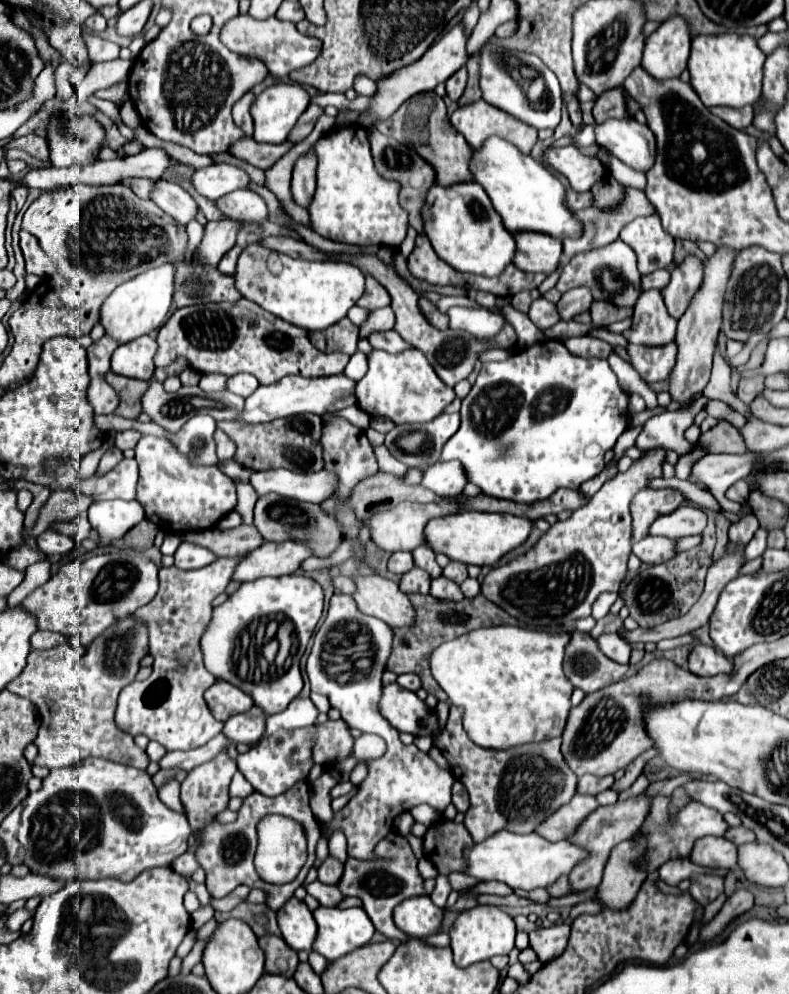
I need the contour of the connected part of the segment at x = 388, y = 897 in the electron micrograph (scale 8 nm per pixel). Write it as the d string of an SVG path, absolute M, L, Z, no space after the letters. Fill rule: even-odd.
M388 833L378 845L376 845L376 855L380 857L380 861L358 861L358 859L348 859L348 863L344 865L344 875L338 883L340 891L346 897L360 897L364 903L364 911L368 913L370 921L374 923L374 927L384 933L390 939L399 940L401 943L408 940L408 936L400 931L398 927L394 927L392 921L392 909L408 899L408 897L416 897L416 895L426 895L424 891L424 879L418 873L418 861L410 849L410 843L406 841L406 837L398 835L398 833Z

